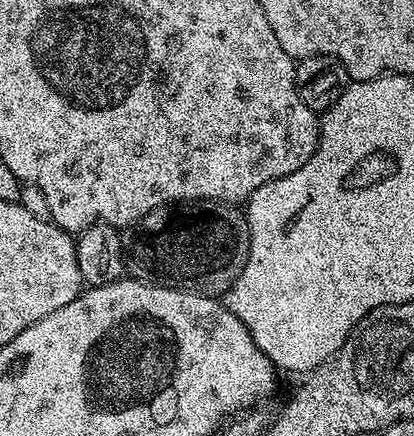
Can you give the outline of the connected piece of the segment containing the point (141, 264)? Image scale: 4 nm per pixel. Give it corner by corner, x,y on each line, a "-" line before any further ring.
177,202
167,206
154,208
146,216
142,216
138,221
132,223
120,235
120,243
124,249
124,268
127,277
135,278
138,282
149,282
152,286
165,286
171,290
188,290
191,294
203,294
205,296
224,296
227,295
228,289
235,284
242,268
248,259
250,252
250,232
248,231
248,219
243,209
227,202

